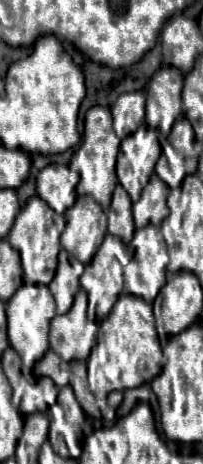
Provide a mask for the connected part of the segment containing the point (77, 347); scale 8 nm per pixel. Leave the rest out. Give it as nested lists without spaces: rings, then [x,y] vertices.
[[[79,290],[71,310],[51,320],[51,350],[65,362],[87,360],[97,342],[97,326],[87,320],[87,294]]]

